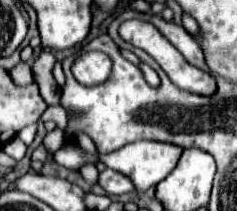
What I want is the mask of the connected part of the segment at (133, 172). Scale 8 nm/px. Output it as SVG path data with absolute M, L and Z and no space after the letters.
M78 132L76 134L76 142L88 152L92 154L94 158L98 158L102 164L106 164L106 168L112 168L124 176L128 176L134 184L134 190L140 194L140 192L146 192L148 188L156 186L158 182L162 182L174 168L176 168L176 162L182 154L182 148L178 146L172 146L172 144L162 144L162 142L148 142L148 140L142 140L142 142L134 142L130 146L124 146L112 154L100 154L94 146L94 142L84 134L84 132Z

